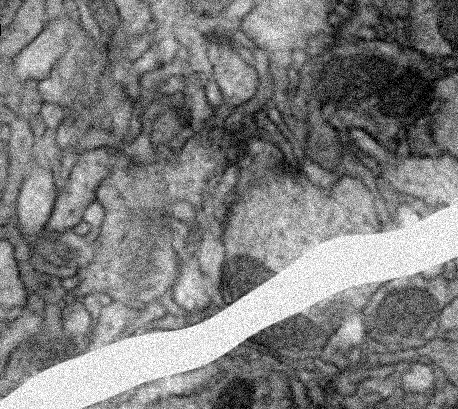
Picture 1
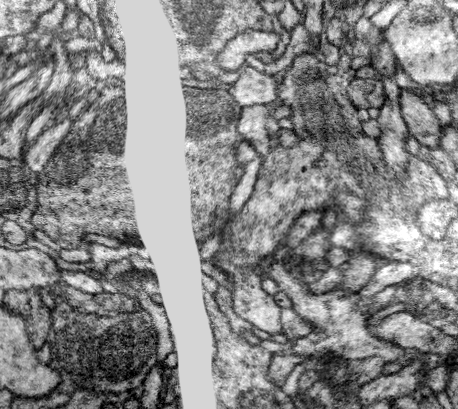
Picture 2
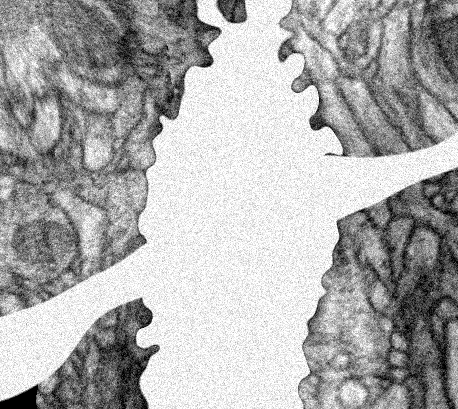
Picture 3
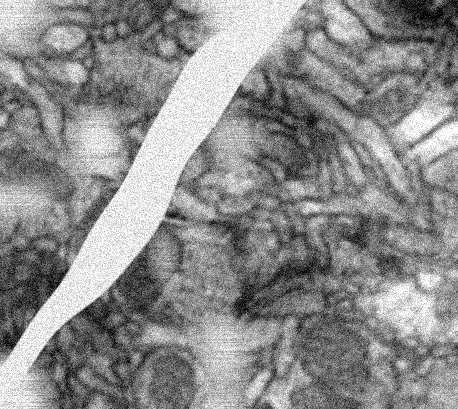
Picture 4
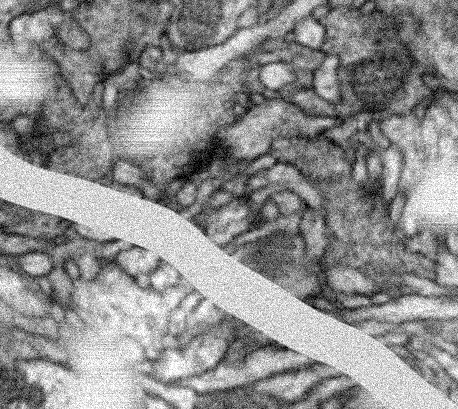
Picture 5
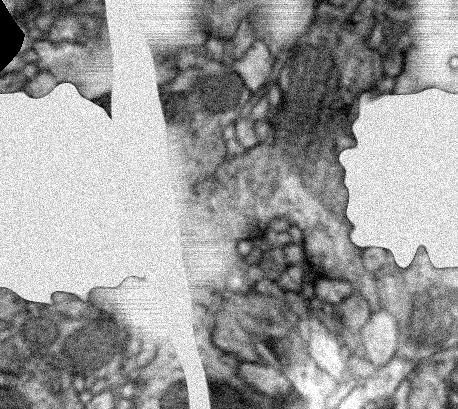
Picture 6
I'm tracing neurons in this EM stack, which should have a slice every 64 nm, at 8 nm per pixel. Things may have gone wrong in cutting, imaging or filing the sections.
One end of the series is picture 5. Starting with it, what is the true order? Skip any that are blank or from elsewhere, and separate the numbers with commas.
5, 3, 4, 1, 2, 6

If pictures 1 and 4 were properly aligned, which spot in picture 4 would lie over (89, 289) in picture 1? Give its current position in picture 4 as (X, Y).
(99, 49)

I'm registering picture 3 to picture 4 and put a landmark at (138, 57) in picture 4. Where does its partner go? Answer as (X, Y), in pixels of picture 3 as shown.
(368, 322)

